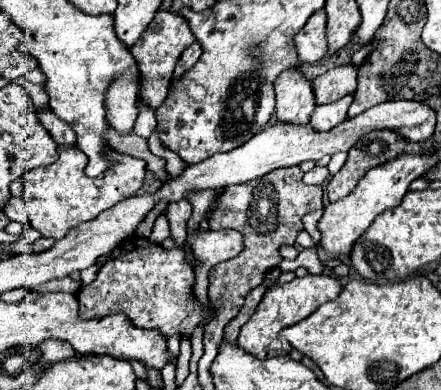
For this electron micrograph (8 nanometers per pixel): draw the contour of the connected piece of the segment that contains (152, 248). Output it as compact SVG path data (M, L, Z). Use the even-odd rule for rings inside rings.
M130 236L112 250L96 280L84 286L76 298L84 320L124 312L134 326L158 330L164 338L174 334L180 338L192 338L194 330L198 326L204 328L212 318L212 312L216 312L208 302L202 304L196 298L194 282L196 276L188 264L188 254L184 248L166 250L148 238Z

